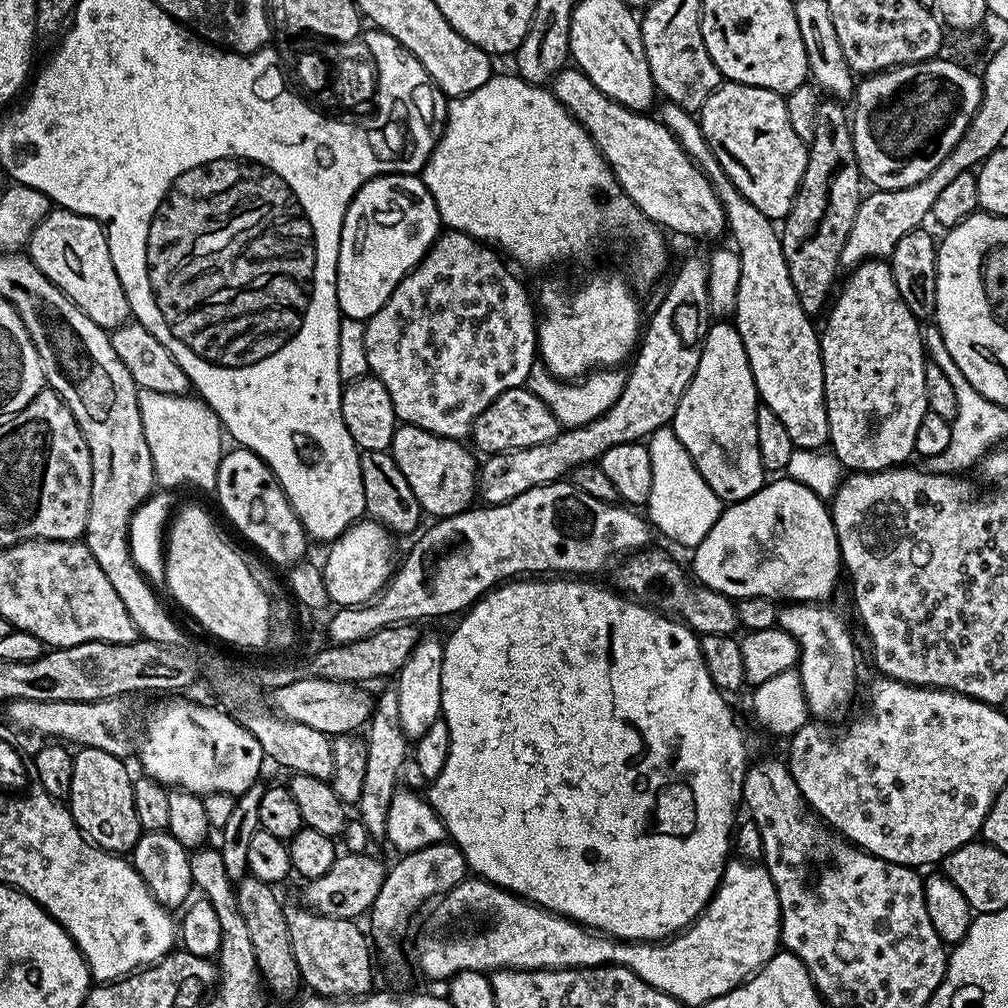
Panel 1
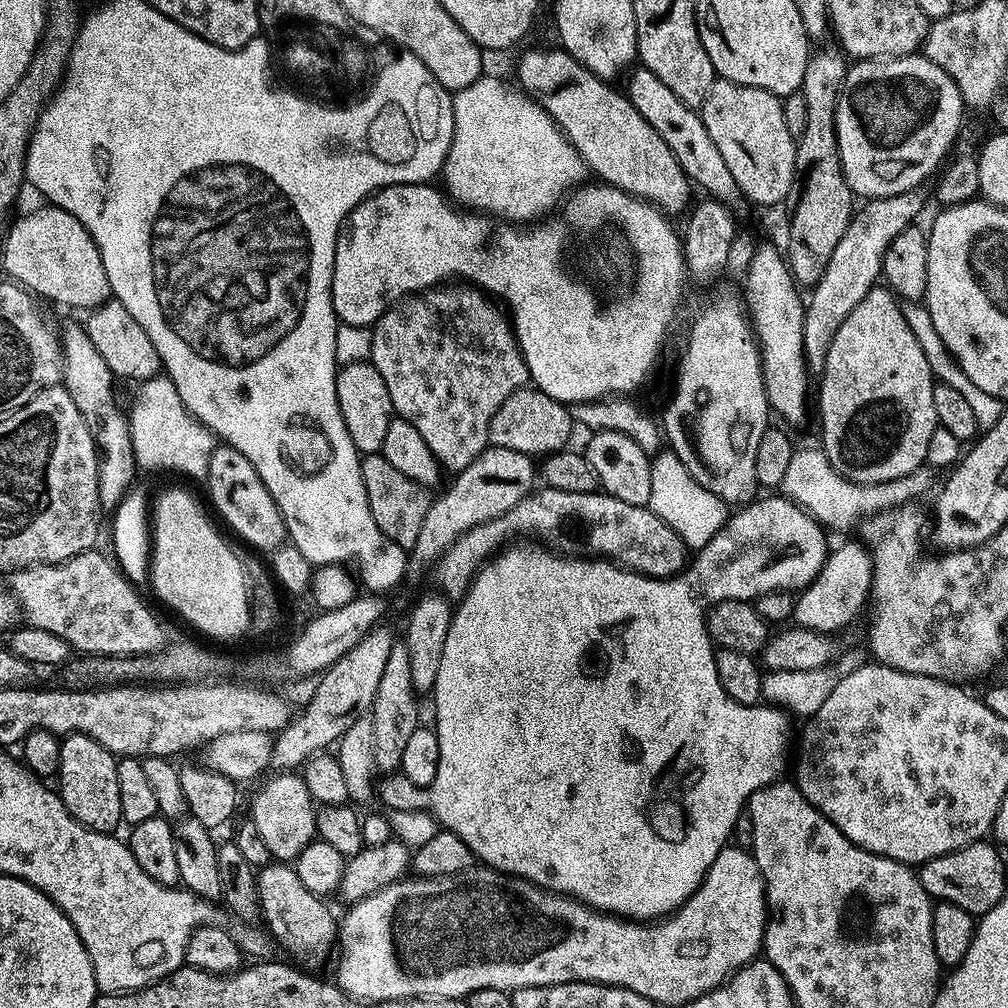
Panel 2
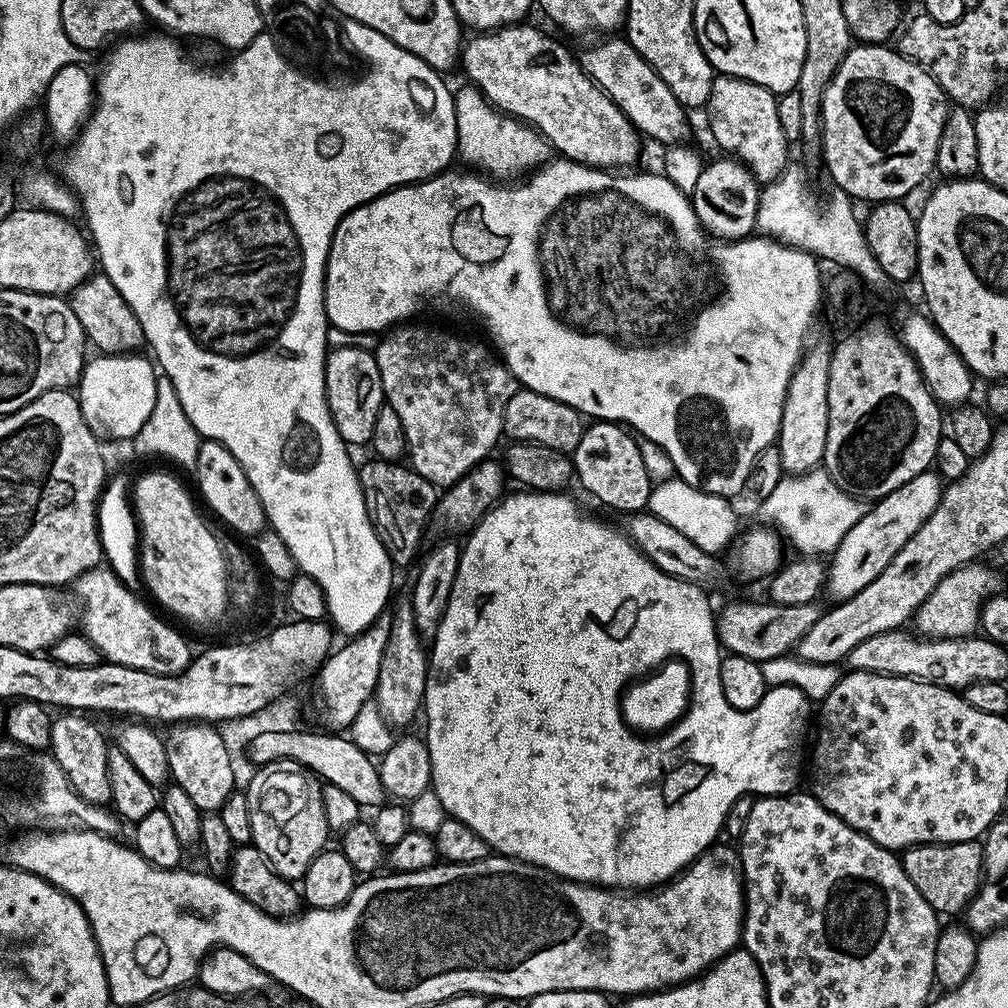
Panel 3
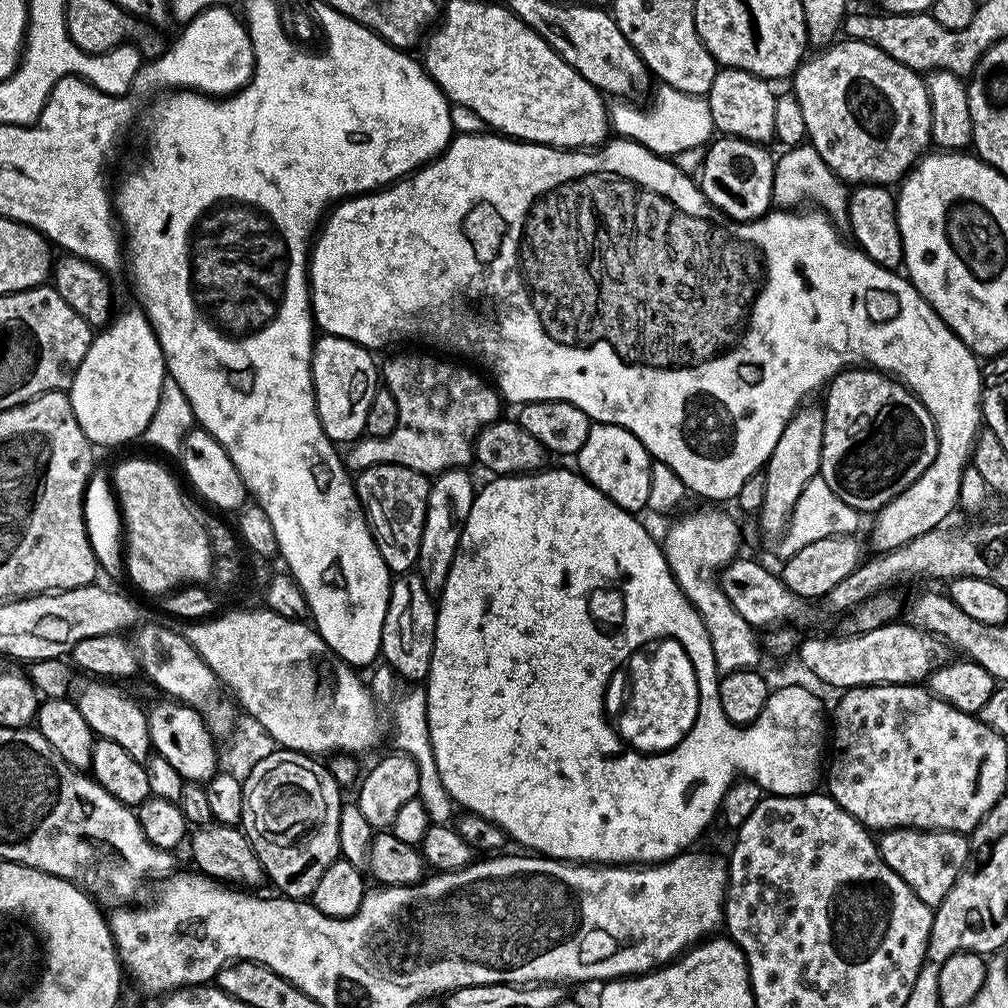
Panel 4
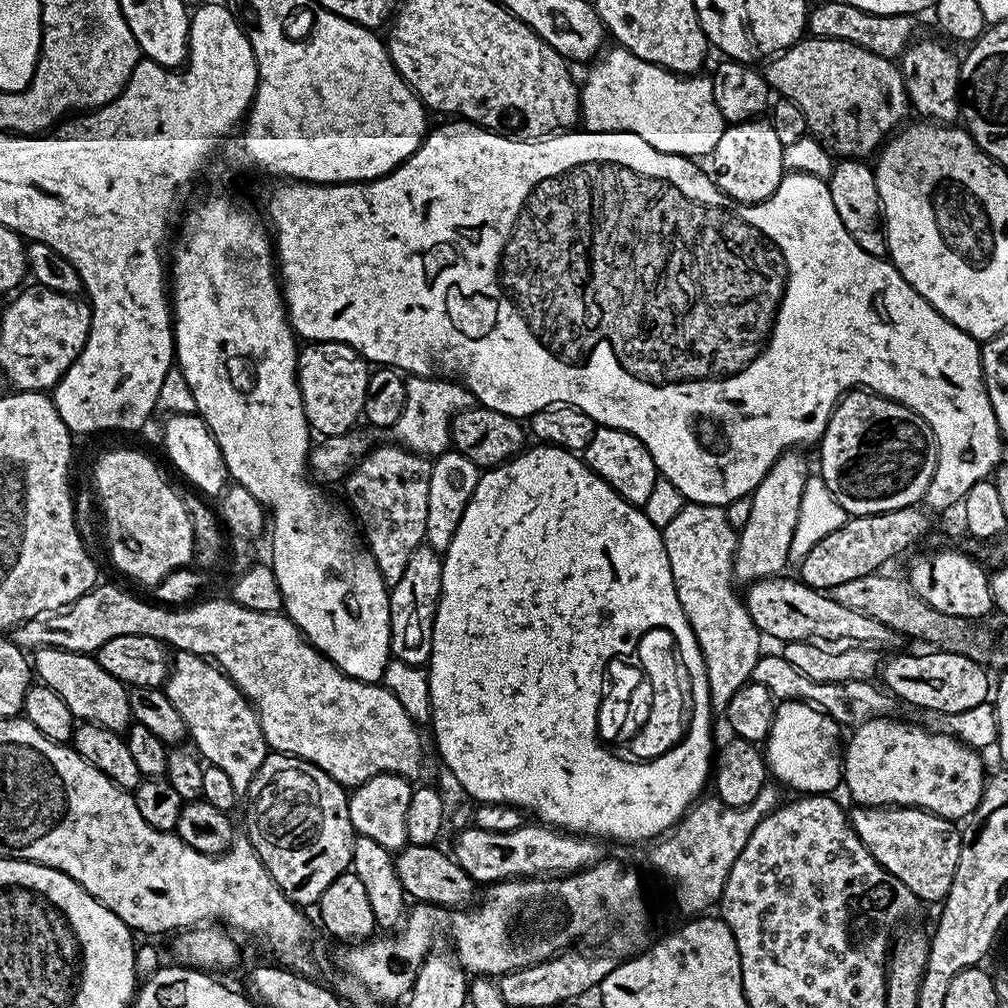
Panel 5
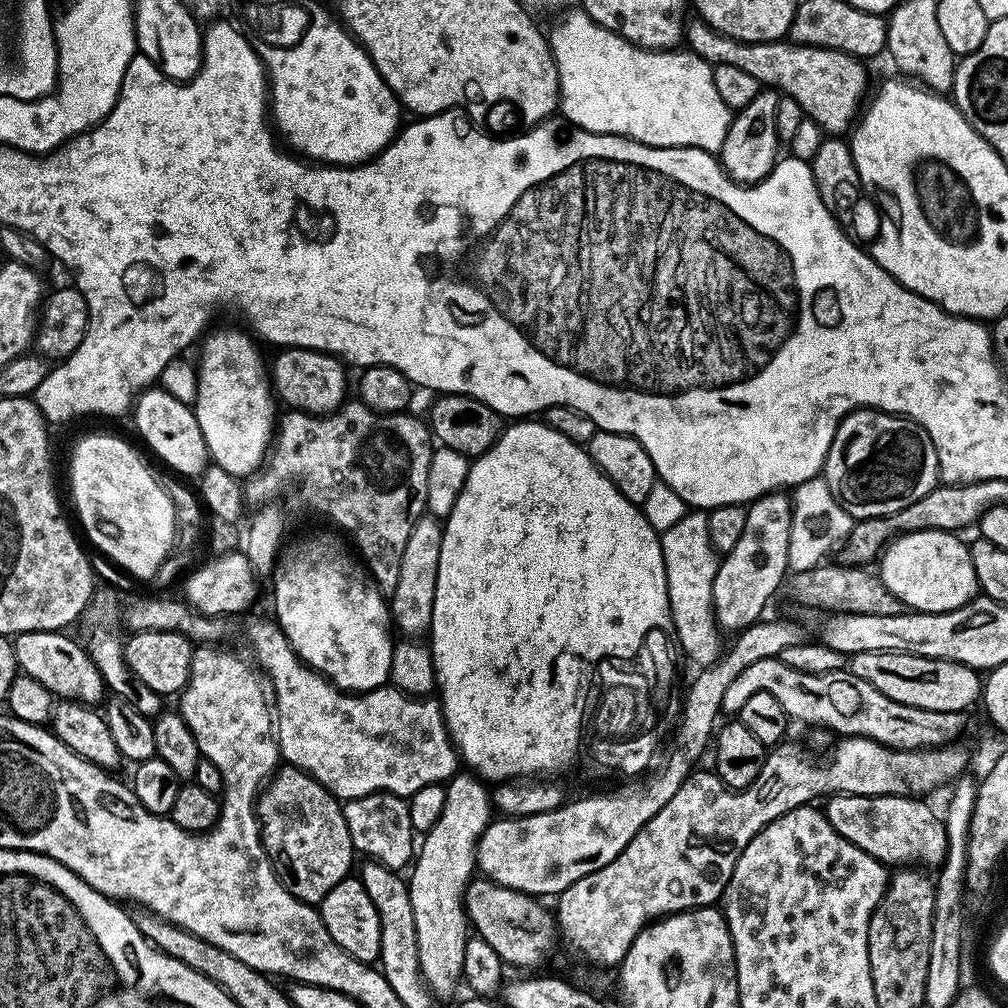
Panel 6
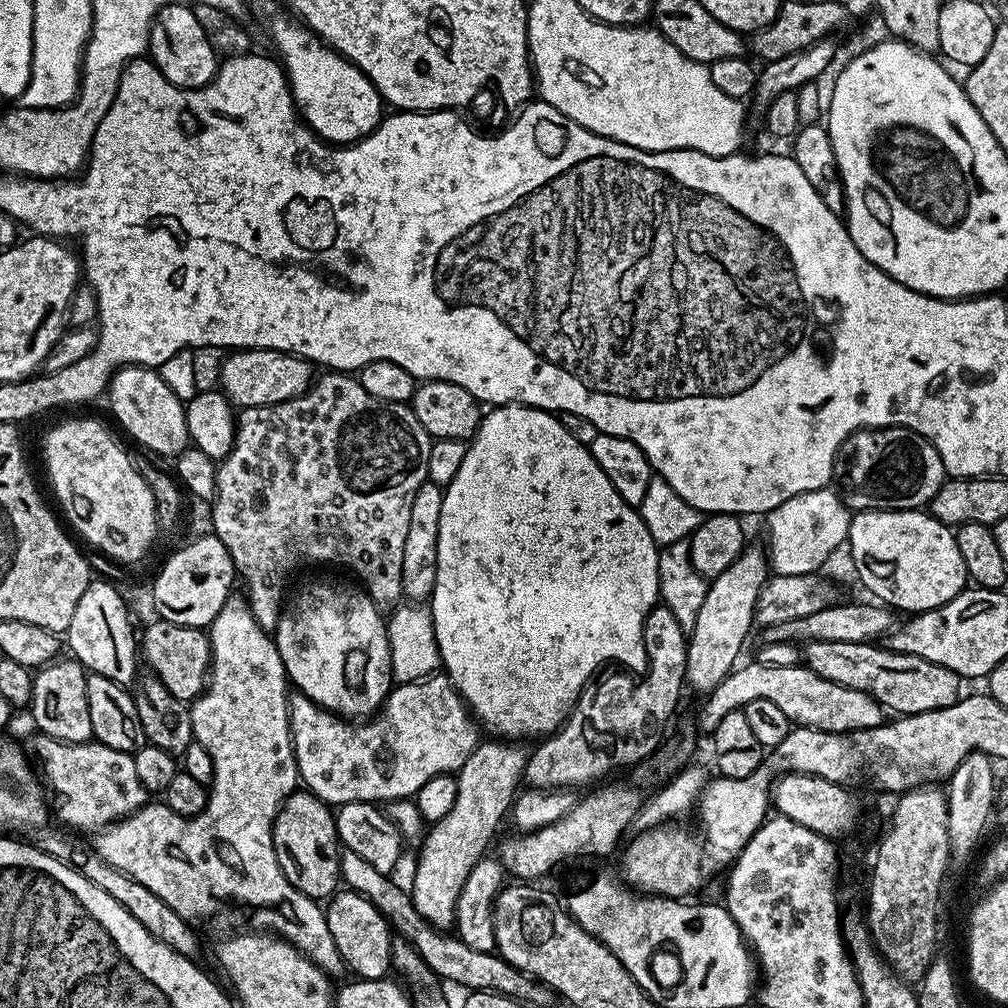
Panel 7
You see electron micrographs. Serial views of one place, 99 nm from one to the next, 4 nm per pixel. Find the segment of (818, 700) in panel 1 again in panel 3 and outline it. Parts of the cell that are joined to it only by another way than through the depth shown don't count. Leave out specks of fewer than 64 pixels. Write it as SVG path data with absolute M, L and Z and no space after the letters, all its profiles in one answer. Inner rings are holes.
M935 471L923 472L910 478L910 482L898 486L898 490L875 501L865 511L864 517L850 526L846 538L842 538L835 552L831 553L830 563L826 568L826 592L833 596L833 601L854 598L854 594L870 586L870 582L874 582L874 578L878 578L878 574L882 574L882 570L890 566L894 554L898 554L898 550L906 546L918 526L922 526L922 522L926 522L926 518L934 514L944 489L941 477Z

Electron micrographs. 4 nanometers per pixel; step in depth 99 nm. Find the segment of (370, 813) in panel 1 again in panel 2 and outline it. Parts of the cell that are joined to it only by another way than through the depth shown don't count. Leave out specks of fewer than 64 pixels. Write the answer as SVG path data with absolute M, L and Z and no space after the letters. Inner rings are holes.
M403 642L393 643L390 658L386 658L386 666L382 669L382 678L378 681L378 694L374 694L374 702L370 709L373 720L373 762L381 773L392 774L400 767L402 749L410 734L421 727L420 708L416 705L418 693L410 678L410 654L408 646Z

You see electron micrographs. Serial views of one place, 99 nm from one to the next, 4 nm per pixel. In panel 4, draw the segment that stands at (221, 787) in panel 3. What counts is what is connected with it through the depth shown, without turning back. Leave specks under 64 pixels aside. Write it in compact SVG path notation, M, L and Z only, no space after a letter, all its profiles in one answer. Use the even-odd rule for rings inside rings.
M171 698L163 701L165 704L156 704L147 709L150 738L155 755L166 758L174 770L186 782L206 782L218 771L216 765L217 741L210 734L200 713L193 710L189 704L177 702Z

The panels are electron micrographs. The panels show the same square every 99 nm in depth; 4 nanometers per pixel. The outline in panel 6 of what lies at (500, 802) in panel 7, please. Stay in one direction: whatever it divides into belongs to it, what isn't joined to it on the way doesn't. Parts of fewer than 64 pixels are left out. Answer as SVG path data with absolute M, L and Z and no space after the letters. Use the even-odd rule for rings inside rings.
M457 771L446 784L446 806L442 806L438 822L434 822L432 829L423 833L421 840L424 841L421 844L419 841L418 851L410 868L412 877L409 875L406 880L410 894L410 910L414 910L414 926L418 930L418 952L424 981L428 983L432 995L437 998L454 995L456 987L462 984L466 942L470 935L468 914L464 911L464 893L467 892L468 884L474 879L474 873L477 871L476 847L480 836L493 819L494 809L489 785L471 771Z

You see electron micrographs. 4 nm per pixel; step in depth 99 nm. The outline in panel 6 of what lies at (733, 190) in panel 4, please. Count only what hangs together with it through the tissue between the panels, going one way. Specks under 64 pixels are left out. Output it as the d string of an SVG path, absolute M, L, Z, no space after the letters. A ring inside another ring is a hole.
M761 90L754 102L750 102L733 115L732 125L728 128L718 153L720 164L731 180L751 186L772 172L772 167L778 159L776 151L782 148L782 141L774 130L774 114L778 114L780 99L782 96L779 91Z

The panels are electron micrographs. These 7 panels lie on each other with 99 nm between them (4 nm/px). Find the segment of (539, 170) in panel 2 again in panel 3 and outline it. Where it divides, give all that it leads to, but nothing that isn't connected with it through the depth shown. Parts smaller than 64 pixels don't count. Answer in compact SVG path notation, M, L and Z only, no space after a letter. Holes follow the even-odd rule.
M463 87L455 89L454 114L456 150L459 159L468 163L465 165L496 178L516 178L549 163L550 145L532 125L501 112L499 108L493 108L478 89Z

